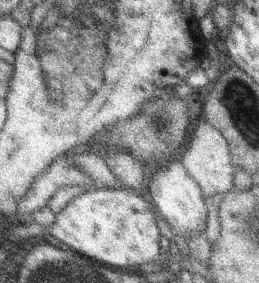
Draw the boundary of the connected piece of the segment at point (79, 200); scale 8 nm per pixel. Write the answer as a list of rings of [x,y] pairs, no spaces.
[[[123,188],[87,190],[71,199],[57,214],[54,221],[42,228],[42,234],[54,237],[72,252],[112,267],[136,267],[150,263],[158,256],[158,227],[144,195]]]

